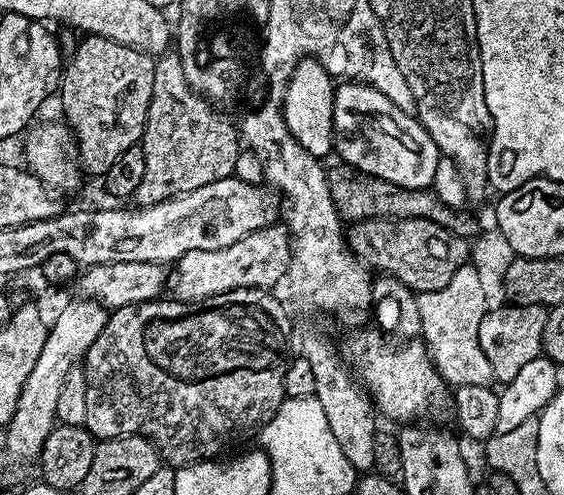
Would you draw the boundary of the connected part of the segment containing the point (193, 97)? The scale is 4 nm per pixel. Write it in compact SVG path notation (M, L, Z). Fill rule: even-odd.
M168 51L158 56L153 66L153 98L147 111L145 134L139 142L145 156L143 183L139 183L132 195L132 200L141 207L166 201L181 193L195 191L207 183L234 176L236 157L243 149L235 125L224 121L213 110L216 108L191 87L187 75L183 75L183 63L176 52Z

